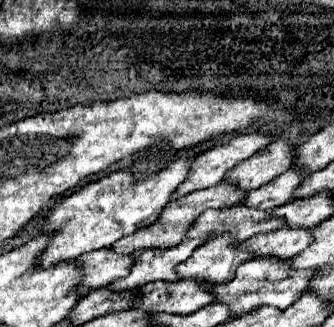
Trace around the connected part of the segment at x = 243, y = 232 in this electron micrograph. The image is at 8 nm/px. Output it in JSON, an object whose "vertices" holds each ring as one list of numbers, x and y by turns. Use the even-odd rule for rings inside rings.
{"vertices":[[237,204,231,208,219,208,219,210,207,210,203,212,191,230,187,232,187,238,207,238,211,232,231,232,239,242,251,238,259,232,271,232,277,228,283,228,285,220,271,216,263,210,249,208,245,204]]}

